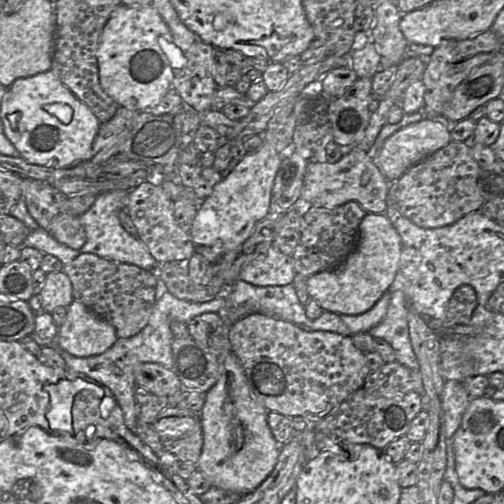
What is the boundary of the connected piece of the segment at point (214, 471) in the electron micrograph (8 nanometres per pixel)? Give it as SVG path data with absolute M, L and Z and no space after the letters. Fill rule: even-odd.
M231 351L222 363L219 380L206 393L200 412L203 446L197 467L213 486L244 495L254 491L272 472L283 443L276 441L269 428L268 412Z

